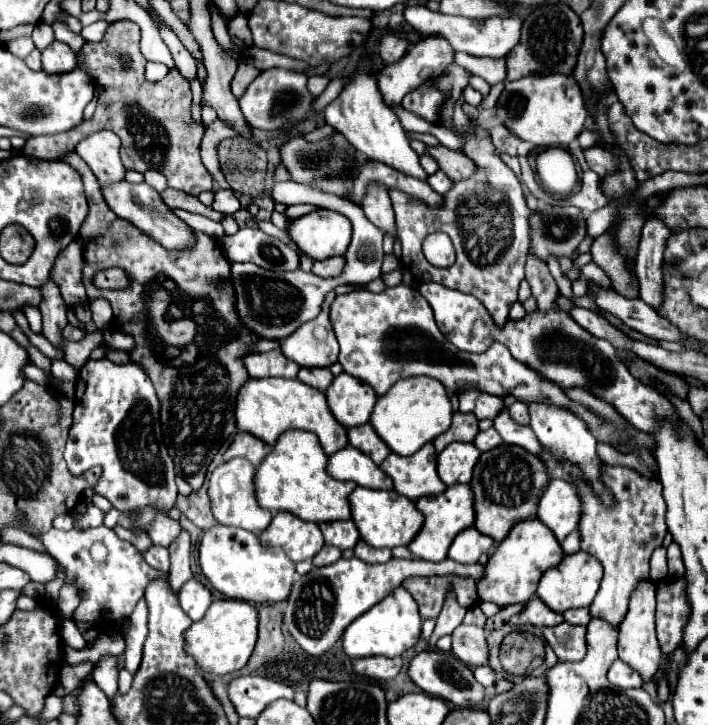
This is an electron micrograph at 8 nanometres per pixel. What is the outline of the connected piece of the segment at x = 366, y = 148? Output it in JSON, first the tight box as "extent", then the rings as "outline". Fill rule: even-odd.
{"extent":[325,63,427,181],"outline":[[[363,63],[355,73],[353,79],[345,85],[345,89],[341,91],[341,95],[329,103],[325,107],[325,121],[339,133],[343,133],[347,137],[347,141],[357,149],[357,153],[365,159],[373,159],[373,161],[381,161],[389,167],[393,167],[395,171],[427,181],[427,173],[423,171],[421,163],[419,163],[419,155],[411,149],[409,139],[405,135],[405,129],[401,127],[399,119],[395,117],[395,113],[383,103],[383,97],[377,89],[377,79],[371,75],[369,63]]]}

